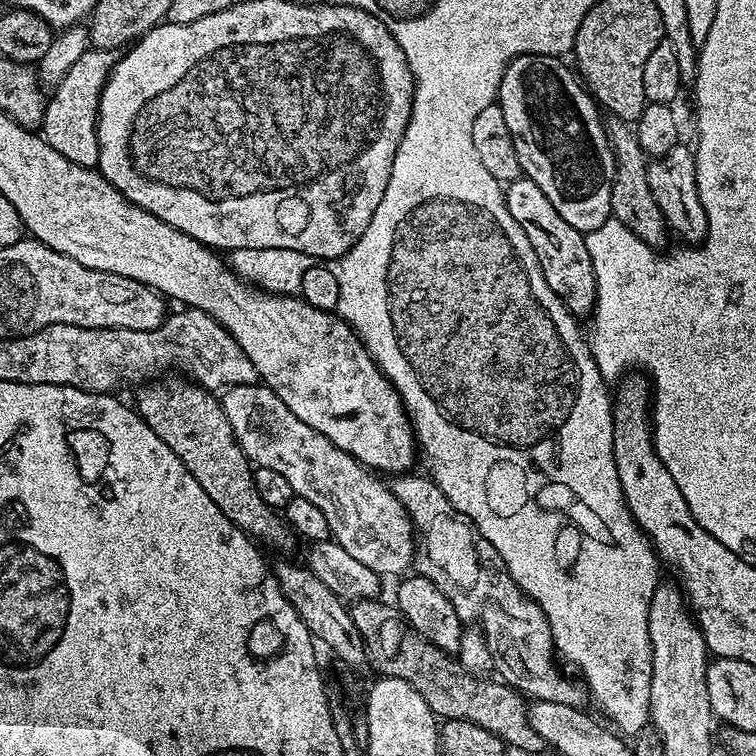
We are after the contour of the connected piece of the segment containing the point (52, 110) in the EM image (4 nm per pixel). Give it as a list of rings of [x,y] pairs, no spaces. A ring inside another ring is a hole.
[[[93,48],[88,51],[66,70],[62,82],[58,82],[51,89],[44,106],[44,120],[39,126],[44,140],[62,158],[70,158],[70,162],[78,162],[78,166],[96,168],[100,163],[98,150],[98,114],[100,113],[100,99],[102,90],[108,81],[108,75],[115,68],[118,52],[115,48]]]

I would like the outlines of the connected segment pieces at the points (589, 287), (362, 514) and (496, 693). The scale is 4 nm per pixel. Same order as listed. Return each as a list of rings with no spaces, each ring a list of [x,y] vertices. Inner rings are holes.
[[[527,178],[511,181],[504,188],[504,201],[510,210],[510,218],[522,226],[526,238],[530,238],[530,246],[534,246],[538,254],[546,286],[558,294],[569,314],[577,318],[591,317],[596,309],[596,279],[590,250],[586,250],[585,233],[574,230],[574,226],[554,210],[550,198],[546,198],[546,194],[542,194],[542,190]]]
[[[262,382],[225,387],[222,403],[230,422],[230,430],[234,430],[234,438],[242,446],[249,464],[255,467],[272,467],[287,479],[295,495],[314,502],[314,506],[322,510],[326,522],[330,522],[331,539],[336,540],[342,550],[349,552],[353,558],[358,558],[362,566],[370,566],[370,570],[374,570],[382,578],[399,577],[413,567],[418,537],[408,511],[404,509],[402,502],[398,502],[387,483],[375,480],[378,478],[353,456],[334,446],[334,442],[318,434],[318,430],[306,426],[306,422],[302,422],[302,418],[298,418],[294,410],[290,410],[286,402],[282,402],[282,398],[278,398],[278,394],[274,394],[274,390],[270,390]]]
[[[380,598],[357,600],[350,608],[354,626],[358,626],[358,634],[362,634],[369,665],[373,669],[376,667],[381,677],[402,678],[402,682],[410,682],[410,686],[426,698],[426,706],[430,706],[436,717],[474,722],[500,737],[509,749],[536,752],[545,747],[538,730],[530,726],[528,704],[521,693],[496,678],[473,678],[455,655],[426,642],[426,638],[415,632],[391,603],[383,604],[382,601]]]

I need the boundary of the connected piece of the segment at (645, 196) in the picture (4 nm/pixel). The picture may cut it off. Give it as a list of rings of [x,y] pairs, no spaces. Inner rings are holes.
[[[614,115],[607,117],[604,125],[608,141],[614,154],[614,182],[610,190],[610,206],[612,216],[618,222],[629,228],[642,242],[657,250],[663,249],[664,243],[670,237],[670,229],[664,222],[662,210],[658,210],[658,202],[654,202],[654,194],[650,194],[650,178],[648,177],[648,166],[650,157],[639,145],[638,134],[635,127],[629,121]]]

